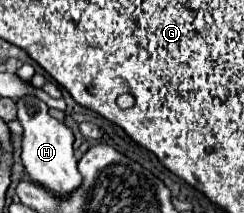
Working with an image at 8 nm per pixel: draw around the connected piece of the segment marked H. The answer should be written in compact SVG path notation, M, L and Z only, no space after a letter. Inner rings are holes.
M23 97L23 101L17 101L17 109L19 123L25 129L21 159L31 181L41 185L55 197L67 197L83 183L83 175L79 173L77 159L73 155L73 131L65 123L53 119L47 113L49 107L35 97Z

